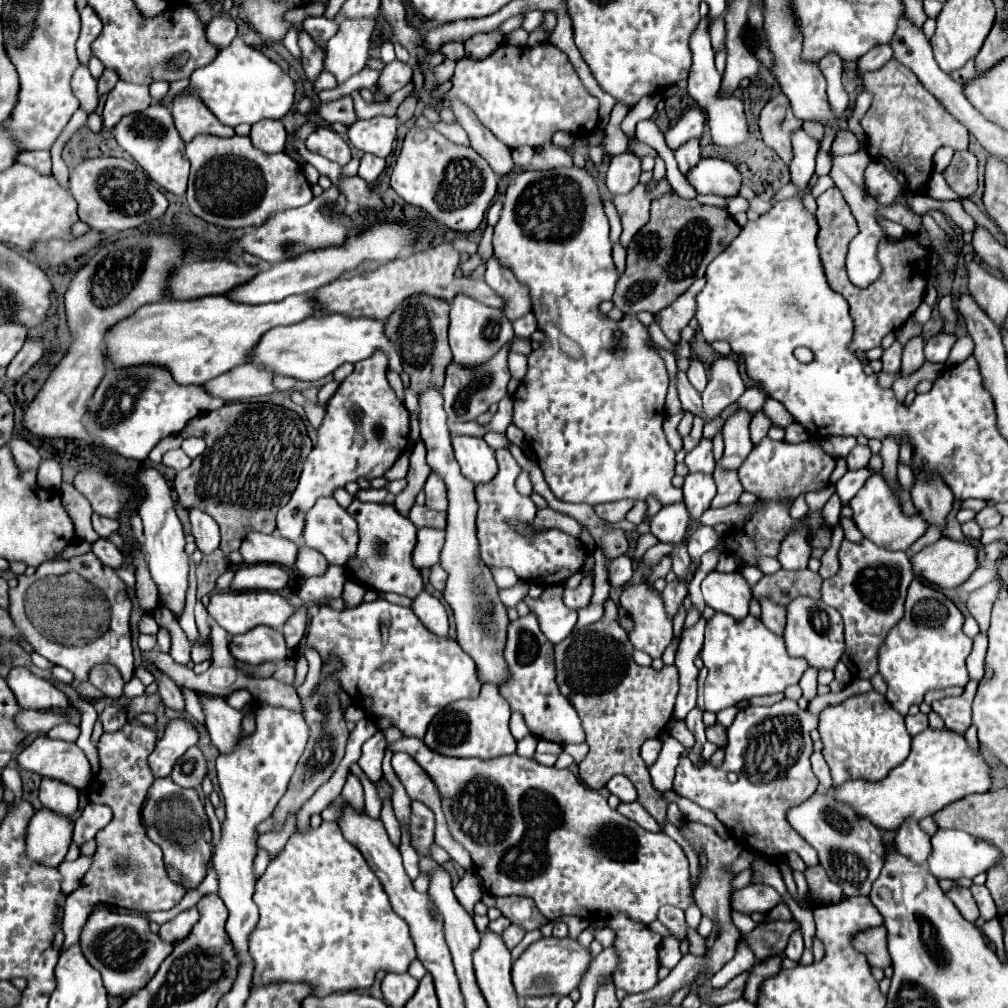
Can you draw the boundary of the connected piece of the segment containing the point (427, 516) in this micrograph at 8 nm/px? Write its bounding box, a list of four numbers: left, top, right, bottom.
[408,504,447,529]

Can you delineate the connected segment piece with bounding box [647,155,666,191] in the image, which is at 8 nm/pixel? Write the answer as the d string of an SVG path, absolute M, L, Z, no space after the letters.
M657 155L655 158L655 166L653 168L653 178L648 182L648 191L654 187L654 183L657 183L660 181L660 179L663 179L666 177L666 167L663 159Z

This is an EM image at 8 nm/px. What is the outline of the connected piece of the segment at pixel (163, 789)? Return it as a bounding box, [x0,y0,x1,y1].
[142,777,212,889]

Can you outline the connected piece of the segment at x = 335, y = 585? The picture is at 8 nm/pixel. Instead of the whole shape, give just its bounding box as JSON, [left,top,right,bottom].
[298,565,482,739]

